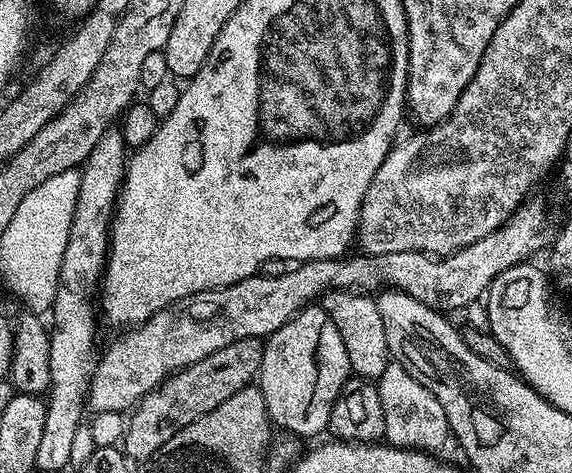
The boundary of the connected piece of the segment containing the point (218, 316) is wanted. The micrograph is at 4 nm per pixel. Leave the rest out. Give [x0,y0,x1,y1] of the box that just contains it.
[88,198,548,413]

